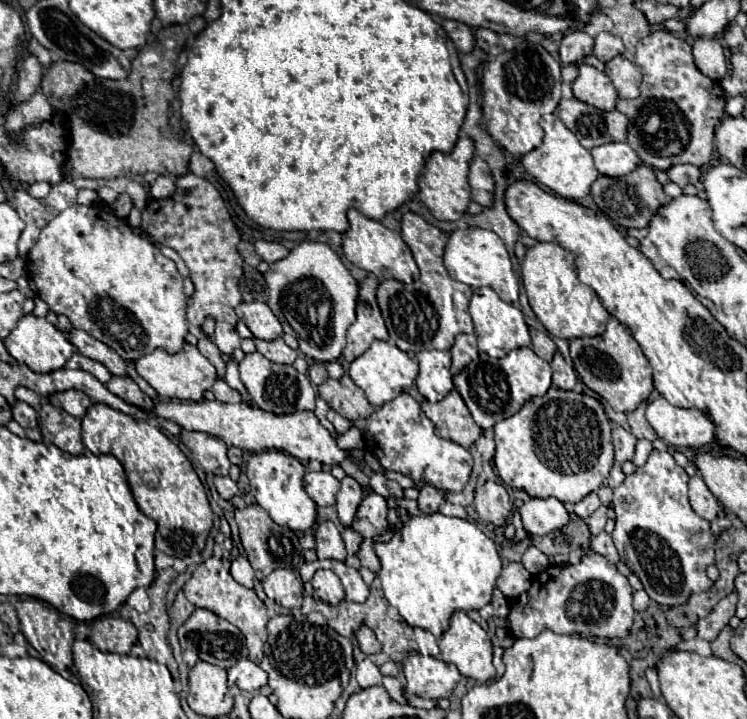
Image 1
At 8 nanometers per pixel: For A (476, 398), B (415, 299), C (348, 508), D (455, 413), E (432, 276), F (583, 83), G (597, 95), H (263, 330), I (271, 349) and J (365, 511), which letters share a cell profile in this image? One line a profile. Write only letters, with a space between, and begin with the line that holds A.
A
B E
C
D
F G
H
I
J

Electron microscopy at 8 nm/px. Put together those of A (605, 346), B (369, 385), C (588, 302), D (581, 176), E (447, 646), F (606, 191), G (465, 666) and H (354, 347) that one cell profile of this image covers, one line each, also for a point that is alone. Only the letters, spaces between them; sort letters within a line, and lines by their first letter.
A
B
C
D
E G
F
H

